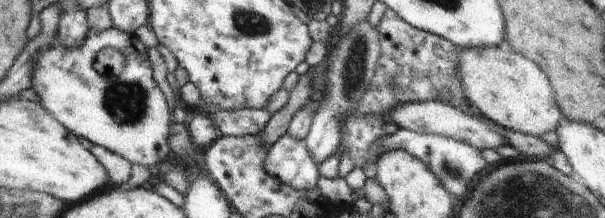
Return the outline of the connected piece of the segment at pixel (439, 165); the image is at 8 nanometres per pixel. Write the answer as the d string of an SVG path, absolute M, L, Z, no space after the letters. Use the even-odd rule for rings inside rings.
M404 128L398 129L394 134L384 135L376 143L376 149L382 149L383 152L402 150L418 157L434 173L434 177L438 177L438 183L442 183L442 187L456 199L460 199L468 191L468 184L476 177L476 173L480 173L487 166L487 162L480 155L481 151L470 147L464 141L454 141L442 135L418 133Z

